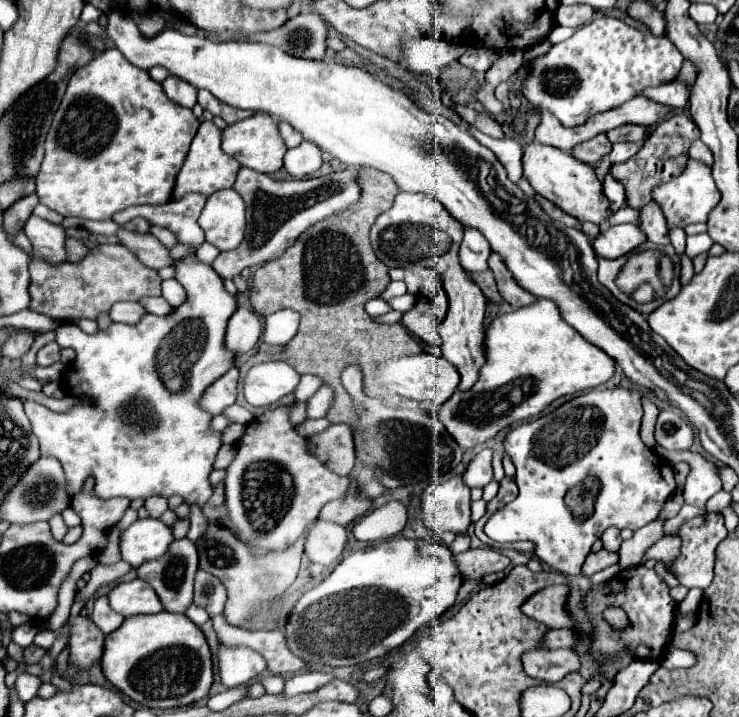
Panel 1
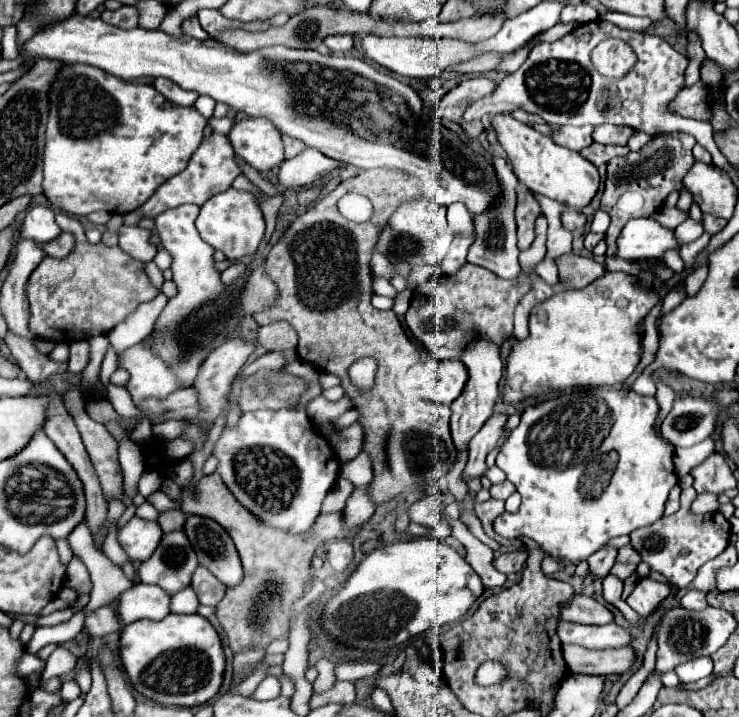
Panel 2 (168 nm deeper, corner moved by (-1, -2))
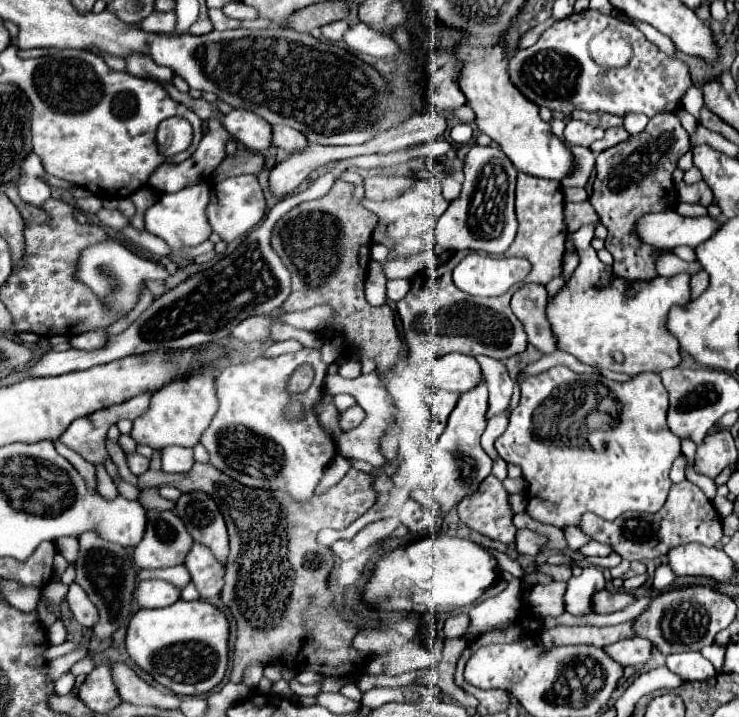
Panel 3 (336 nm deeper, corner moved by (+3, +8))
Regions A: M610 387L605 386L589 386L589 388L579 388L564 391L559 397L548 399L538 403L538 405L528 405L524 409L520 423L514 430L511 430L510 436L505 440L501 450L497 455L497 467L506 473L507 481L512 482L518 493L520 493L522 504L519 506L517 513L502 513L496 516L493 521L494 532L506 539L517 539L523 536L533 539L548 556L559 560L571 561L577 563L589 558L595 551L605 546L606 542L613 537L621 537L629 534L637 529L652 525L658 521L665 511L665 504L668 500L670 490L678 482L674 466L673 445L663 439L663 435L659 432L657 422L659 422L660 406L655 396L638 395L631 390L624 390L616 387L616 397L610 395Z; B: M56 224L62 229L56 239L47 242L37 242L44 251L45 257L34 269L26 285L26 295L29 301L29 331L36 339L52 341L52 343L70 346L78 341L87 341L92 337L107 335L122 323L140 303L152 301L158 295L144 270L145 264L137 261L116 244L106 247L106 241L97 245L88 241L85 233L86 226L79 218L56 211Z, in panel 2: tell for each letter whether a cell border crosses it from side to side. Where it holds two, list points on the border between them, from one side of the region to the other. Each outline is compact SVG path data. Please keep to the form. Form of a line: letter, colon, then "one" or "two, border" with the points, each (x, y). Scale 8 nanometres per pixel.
A: one
B: two, border (62, 231), (68, 231), (72, 235), (74, 240), (73, 249), (61, 257), (45, 256)

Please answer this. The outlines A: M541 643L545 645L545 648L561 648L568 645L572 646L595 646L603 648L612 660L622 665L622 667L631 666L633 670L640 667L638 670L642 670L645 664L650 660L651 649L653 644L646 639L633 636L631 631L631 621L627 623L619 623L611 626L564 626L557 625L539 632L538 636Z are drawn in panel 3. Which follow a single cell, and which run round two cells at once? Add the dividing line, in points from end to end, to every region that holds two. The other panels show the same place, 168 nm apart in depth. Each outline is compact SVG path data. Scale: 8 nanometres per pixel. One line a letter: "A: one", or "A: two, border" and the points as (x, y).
A: two, border (632, 637), (621, 638), (602, 647)

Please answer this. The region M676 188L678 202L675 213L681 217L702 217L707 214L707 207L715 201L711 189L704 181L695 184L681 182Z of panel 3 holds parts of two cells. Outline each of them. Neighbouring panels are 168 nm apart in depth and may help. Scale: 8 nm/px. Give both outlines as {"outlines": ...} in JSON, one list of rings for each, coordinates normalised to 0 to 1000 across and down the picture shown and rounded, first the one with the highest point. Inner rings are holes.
{"outlines":[[[[953,252],[940,257],[922,254],[915,259],[915,262],[917,282],[951,286],[957,290],[965,285],[965,280],[968,280],[962,264],[958,262]]],[[[916,282],[913,286],[913,297],[917,297],[922,303],[950,303],[957,298],[957,290],[951,286],[930,285]]]]}

